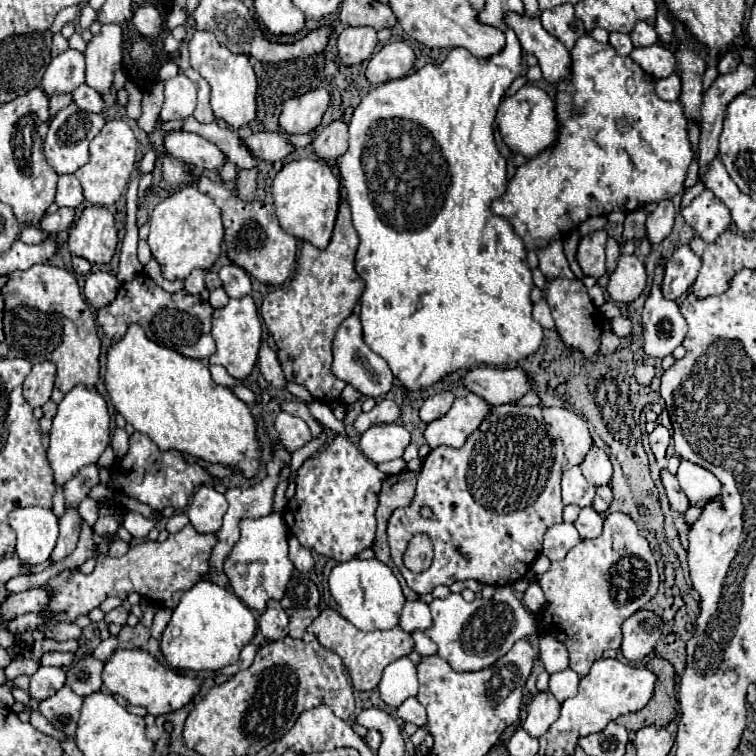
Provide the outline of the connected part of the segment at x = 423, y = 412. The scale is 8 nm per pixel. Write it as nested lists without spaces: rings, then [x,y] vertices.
[[[442,391],[434,397],[428,397],[424,401],[424,405],[420,407],[420,419],[424,423],[432,423],[432,421],[444,417],[450,411],[452,403],[454,403],[454,395],[450,391]]]

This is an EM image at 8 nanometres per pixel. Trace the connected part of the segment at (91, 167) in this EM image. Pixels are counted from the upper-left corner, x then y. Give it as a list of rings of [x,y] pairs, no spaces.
[[[114,119],[102,127],[100,135],[96,135],[90,143],[90,161],[76,171],[76,177],[82,183],[84,197],[88,203],[114,205],[124,195],[130,173],[136,169],[136,151],[138,151],[138,141],[126,121]]]

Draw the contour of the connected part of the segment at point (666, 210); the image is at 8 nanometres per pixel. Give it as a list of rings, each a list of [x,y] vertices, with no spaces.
[[[664,199],[658,203],[658,207],[646,217],[646,237],[650,245],[662,243],[670,233],[674,225],[674,205],[672,201]]]

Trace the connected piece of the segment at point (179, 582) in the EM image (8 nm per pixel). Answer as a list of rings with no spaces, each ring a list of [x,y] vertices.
[[[186,525],[180,533],[168,535],[164,543],[146,541],[130,547],[130,551],[120,559],[110,555],[98,555],[96,567],[90,575],[84,575],[78,569],[64,569],[56,577],[48,579],[46,585],[42,585],[42,589],[52,591],[42,615],[50,615],[50,621],[74,623],[78,615],[88,615],[92,609],[100,607],[106,597],[118,595],[120,599],[126,599],[126,595],[132,591],[140,593],[142,597],[148,595],[148,599],[156,601],[160,607],[174,609],[184,591],[192,589],[200,581],[208,581],[212,569],[210,553],[216,543],[216,535],[202,535],[192,525]]]

